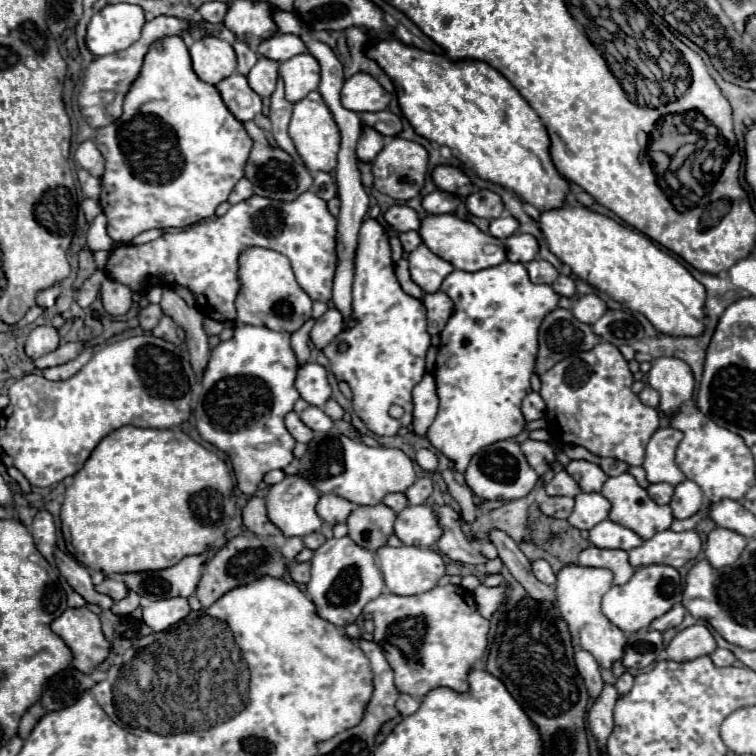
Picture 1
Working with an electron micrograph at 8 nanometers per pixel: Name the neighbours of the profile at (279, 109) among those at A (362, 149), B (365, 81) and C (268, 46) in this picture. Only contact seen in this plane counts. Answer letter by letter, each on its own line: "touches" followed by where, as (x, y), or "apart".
A: apart
B: apart
C: apart

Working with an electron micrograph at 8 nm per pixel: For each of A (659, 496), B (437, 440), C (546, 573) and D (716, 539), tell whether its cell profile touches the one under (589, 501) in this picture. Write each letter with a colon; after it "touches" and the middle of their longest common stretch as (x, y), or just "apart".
A: apart
B: apart
C: apart
D: apart

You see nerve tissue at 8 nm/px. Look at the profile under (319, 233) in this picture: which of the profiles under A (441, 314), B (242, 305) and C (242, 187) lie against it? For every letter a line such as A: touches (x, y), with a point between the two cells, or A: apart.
A: apart
B: touches (277, 252)
C: touches (242, 200)

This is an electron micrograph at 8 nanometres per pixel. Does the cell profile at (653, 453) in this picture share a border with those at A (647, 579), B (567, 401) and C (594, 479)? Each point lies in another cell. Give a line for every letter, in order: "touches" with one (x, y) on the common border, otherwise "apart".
A: apart
B: touches (646, 446)
C: apart

